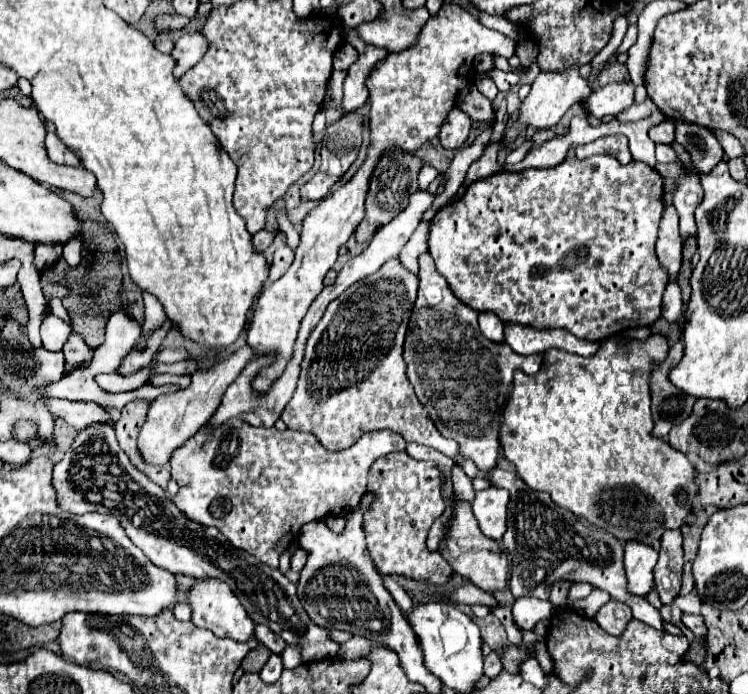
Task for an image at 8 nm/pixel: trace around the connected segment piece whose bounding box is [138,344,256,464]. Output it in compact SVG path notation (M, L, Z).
M246 344L244 348L234 352L224 362L218 362L210 370L198 370L192 376L192 384L188 388L174 392L174 394L168 394L168 396L156 398L152 402L152 408L148 410L148 416L146 416L144 428L140 430L140 440L138 440L140 454L144 456L144 460L148 460L150 464L168 464L170 454L180 444L184 444L184 440L194 436L200 430L200 426L204 426L212 418L212 414L220 406L220 400L222 400L228 384L232 384L232 380L236 380L236 376L244 370L244 366L254 356L256 354L254 354L252 346Z

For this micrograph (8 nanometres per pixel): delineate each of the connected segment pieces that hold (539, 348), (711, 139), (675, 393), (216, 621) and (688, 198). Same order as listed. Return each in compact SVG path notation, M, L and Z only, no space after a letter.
M506 324L504 340L516 354L525 356L545 352L548 348L560 348L578 356L594 356L600 346L592 340L576 338L560 328L538 330L538 328L528 328L524 324Z
M676 122L676 140L690 154L692 168L698 174L708 174L724 158L724 150L716 136L704 126Z
M678 340L674 346L670 346L666 360L660 362L650 374L652 420L654 420L652 436L656 438L666 438L674 424L680 424L684 418L688 418L696 402L694 396L688 396L686 392L680 392L678 388L672 388L672 384L668 384L668 368L672 368L672 364L676 364L676 360L680 360L682 354L684 348L682 342Z
M202 578L192 584L188 590L188 604L192 608L192 622L198 628L212 630L218 638L232 638L238 642L248 642L254 634L254 622L246 614L240 600L234 596L234 592L228 588L226 582L218 578Z
M684 174L678 178L664 178L664 192L672 192L672 202L680 214L680 234L682 238L696 234L694 210L704 198L704 190L700 186L700 178L692 174Z

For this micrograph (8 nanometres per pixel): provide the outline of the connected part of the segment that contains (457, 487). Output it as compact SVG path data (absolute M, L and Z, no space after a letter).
M454 466L454 470L452 470L452 482L454 482L454 498L472 502L472 498L474 498L472 480L458 466Z

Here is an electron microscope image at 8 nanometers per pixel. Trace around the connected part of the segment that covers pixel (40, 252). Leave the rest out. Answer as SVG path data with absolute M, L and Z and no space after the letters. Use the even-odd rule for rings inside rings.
M38 244L35 248L34 264L40 270L46 270L48 266L52 266L60 256L62 256L63 245L61 244Z

